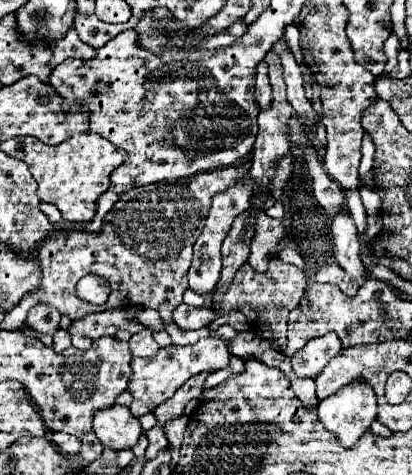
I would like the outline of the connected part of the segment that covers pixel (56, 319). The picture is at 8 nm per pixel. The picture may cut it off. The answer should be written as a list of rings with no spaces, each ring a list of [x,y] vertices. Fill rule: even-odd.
[[[37,304],[35,308],[29,310],[25,326],[39,332],[39,334],[49,334],[53,336],[59,330],[61,313],[54,307]]]

